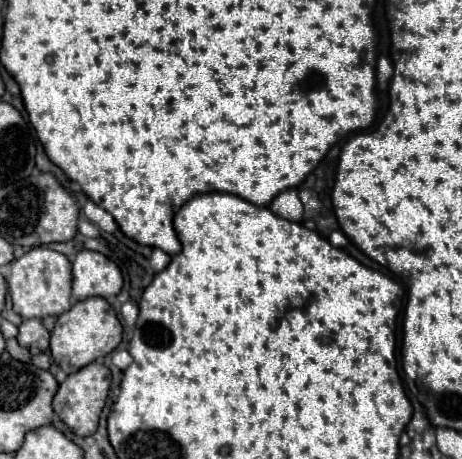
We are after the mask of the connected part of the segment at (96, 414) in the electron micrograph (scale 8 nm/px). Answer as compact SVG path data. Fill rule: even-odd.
M90 363L82 369L78 369L76 373L70 373L66 377L64 383L60 383L60 389L58 393L54 395L54 401L52 401L52 407L54 407L54 413L76 433L76 435L92 435L96 429L98 429L98 419L100 419L100 413L106 405L106 399L108 399L108 389L110 389L110 381L112 381L112 375L110 375L110 369L102 363Z

